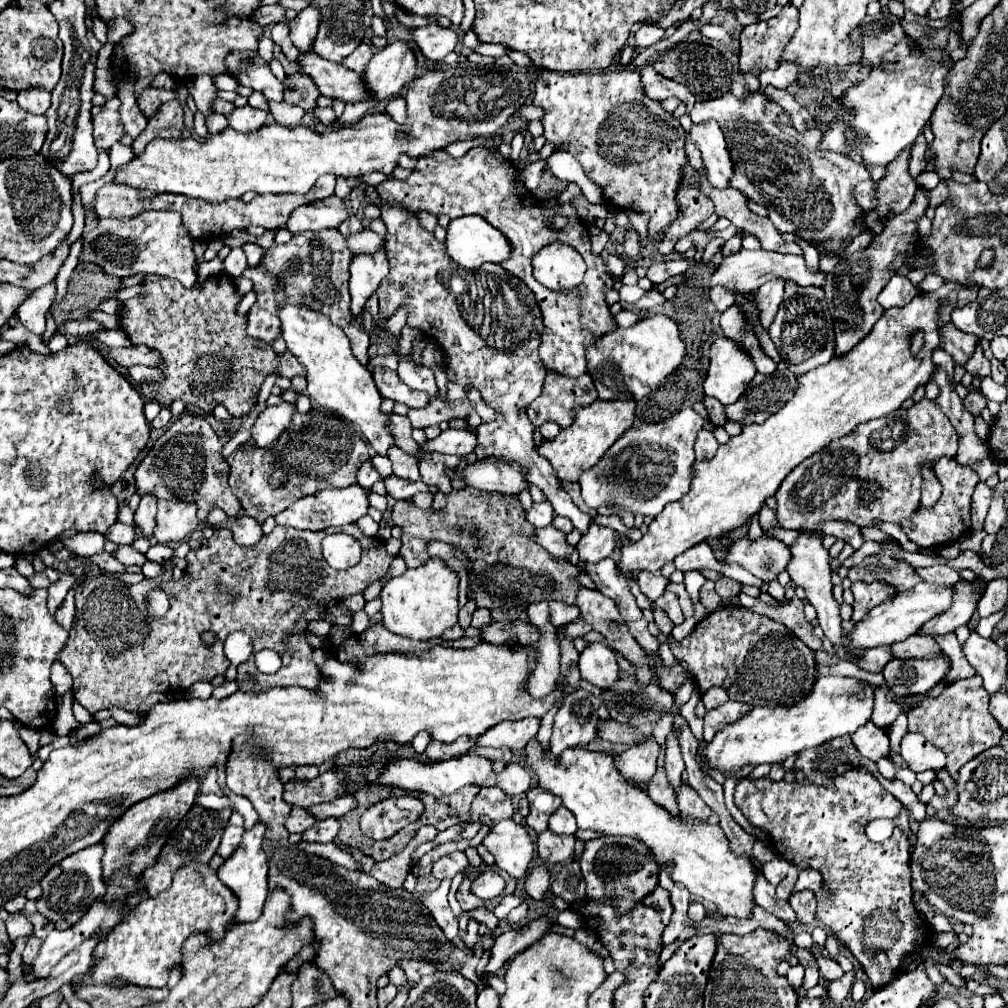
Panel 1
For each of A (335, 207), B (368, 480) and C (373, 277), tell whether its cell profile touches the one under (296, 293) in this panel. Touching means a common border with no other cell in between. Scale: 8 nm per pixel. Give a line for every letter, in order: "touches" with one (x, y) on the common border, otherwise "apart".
A: touches (315, 230)
B: apart
C: touches (349, 291)

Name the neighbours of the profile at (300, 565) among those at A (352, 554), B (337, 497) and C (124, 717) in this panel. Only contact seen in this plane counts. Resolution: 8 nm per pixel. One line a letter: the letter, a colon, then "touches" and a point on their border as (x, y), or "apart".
A: touches (338, 533)
B: touches (315, 531)
C: touches (122, 708)

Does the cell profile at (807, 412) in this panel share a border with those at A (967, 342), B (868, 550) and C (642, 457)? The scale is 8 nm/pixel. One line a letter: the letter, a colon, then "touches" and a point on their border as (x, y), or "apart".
A: touches (938, 331)
B: apart
C: touches (684, 494)

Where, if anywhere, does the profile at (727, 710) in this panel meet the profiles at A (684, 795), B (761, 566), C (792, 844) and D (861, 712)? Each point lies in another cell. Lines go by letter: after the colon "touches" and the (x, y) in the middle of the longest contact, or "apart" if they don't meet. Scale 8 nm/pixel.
A: apart
B: apart
C: apart
D: touches (727, 723)

